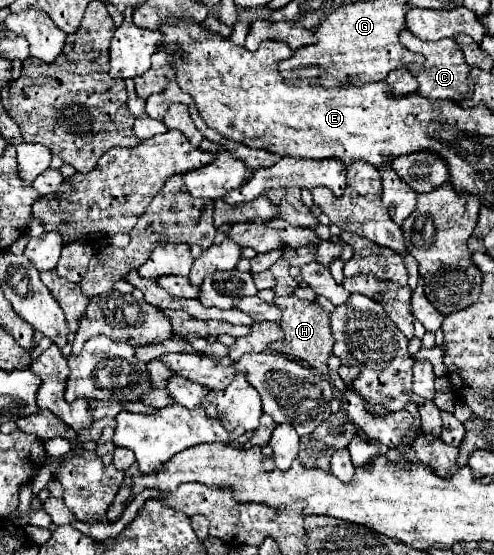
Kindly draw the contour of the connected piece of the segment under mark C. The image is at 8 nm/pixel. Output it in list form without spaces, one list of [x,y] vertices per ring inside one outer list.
[[[401,31],[401,43],[409,49],[409,51],[417,51],[425,57],[425,63],[413,63],[409,65],[409,71],[417,77],[419,81],[419,89],[417,93],[423,95],[425,99],[451,99],[451,101],[463,101],[463,99],[471,99],[473,97],[474,83],[469,77],[471,67],[467,65],[463,53],[459,51],[455,39],[441,39],[435,43],[429,41],[421,41],[417,39],[411,31]]]

